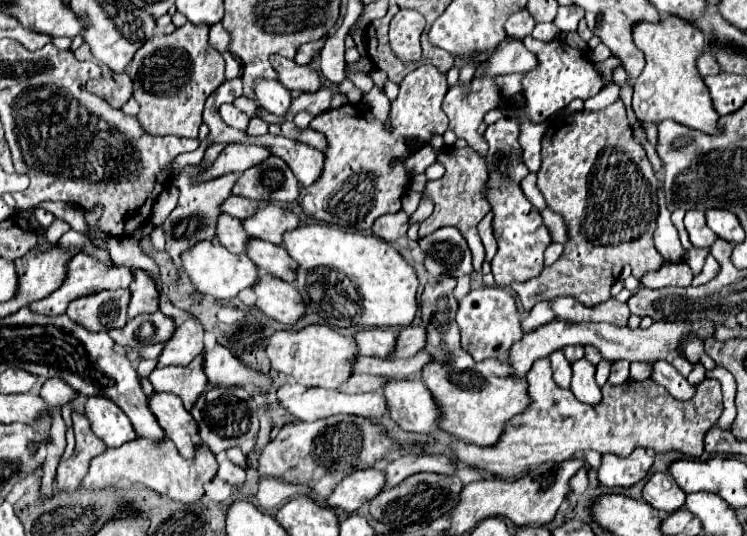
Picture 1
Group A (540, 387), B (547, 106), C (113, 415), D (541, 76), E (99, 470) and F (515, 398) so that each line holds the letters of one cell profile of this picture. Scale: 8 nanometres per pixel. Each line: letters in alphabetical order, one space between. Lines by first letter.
A
B D
C
E
F

